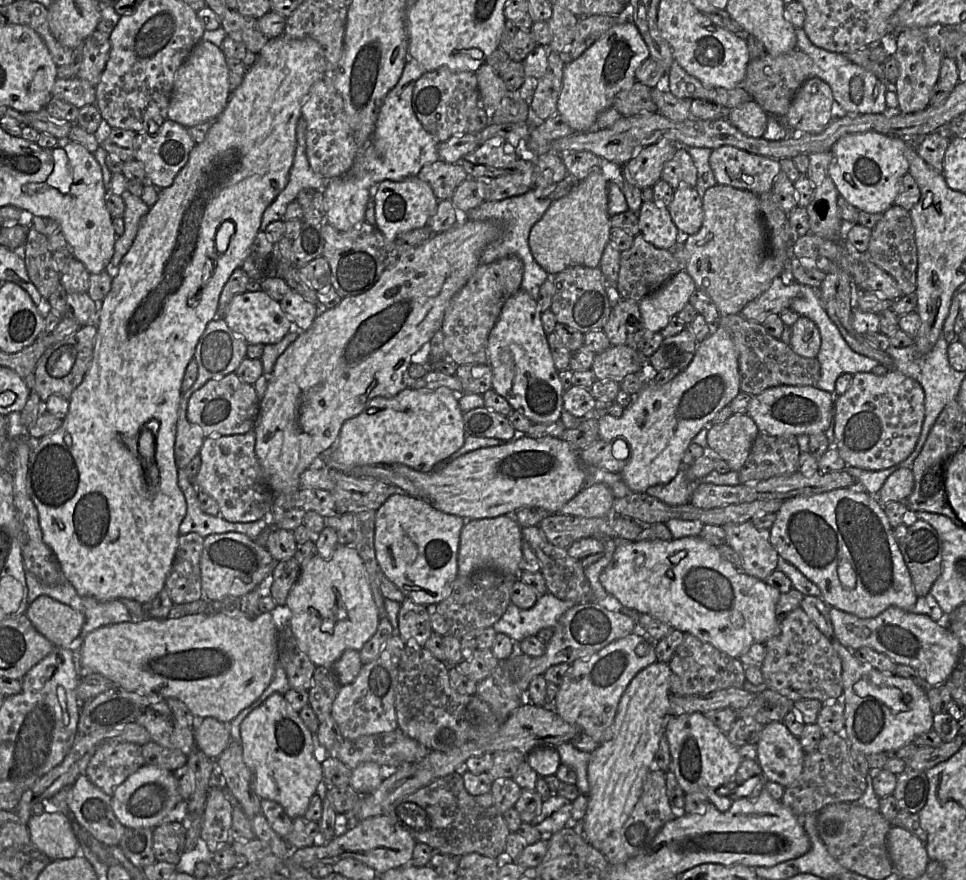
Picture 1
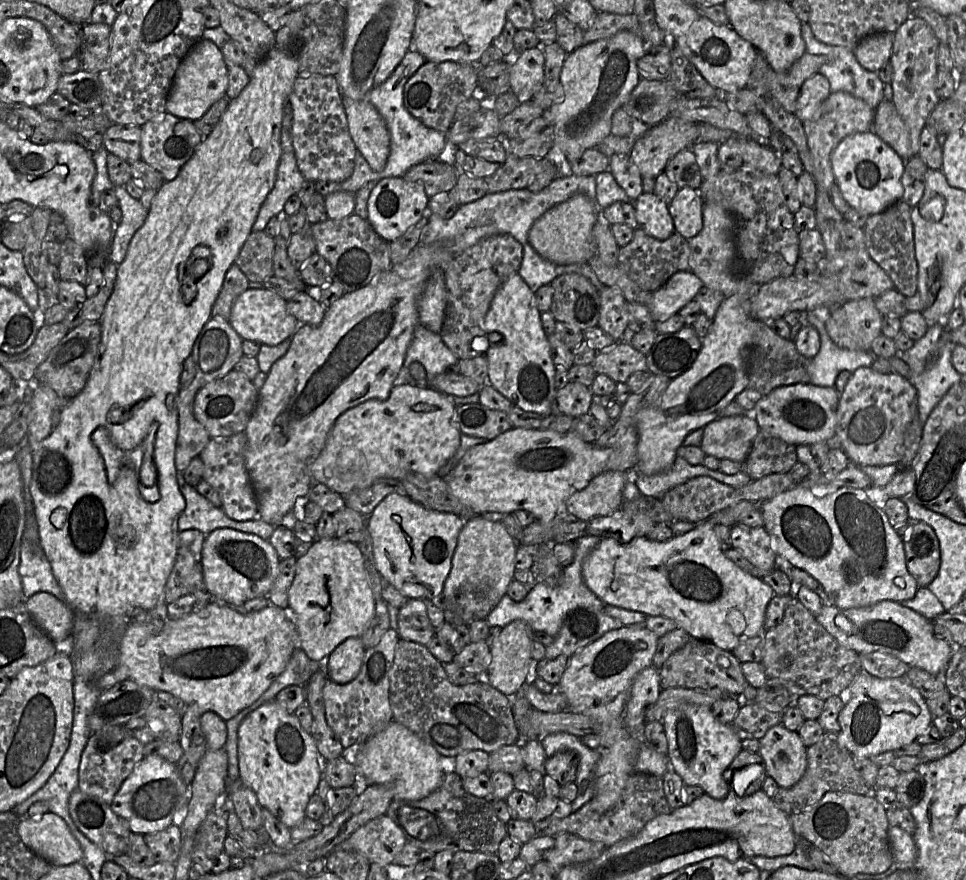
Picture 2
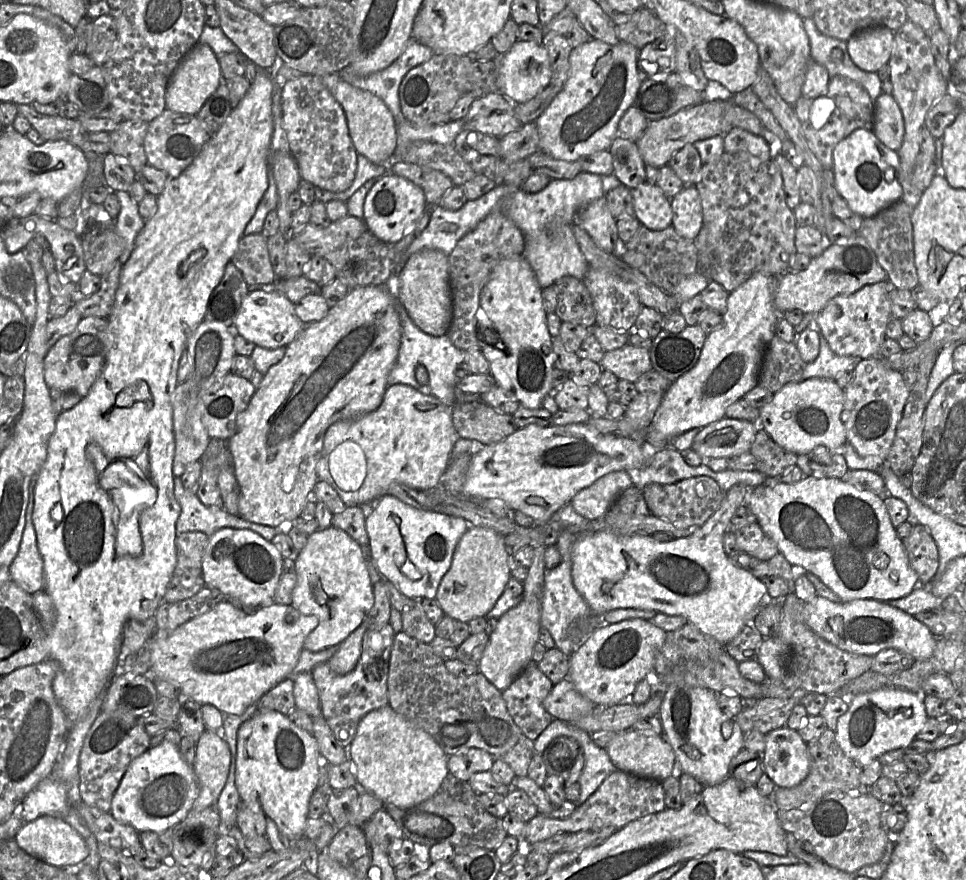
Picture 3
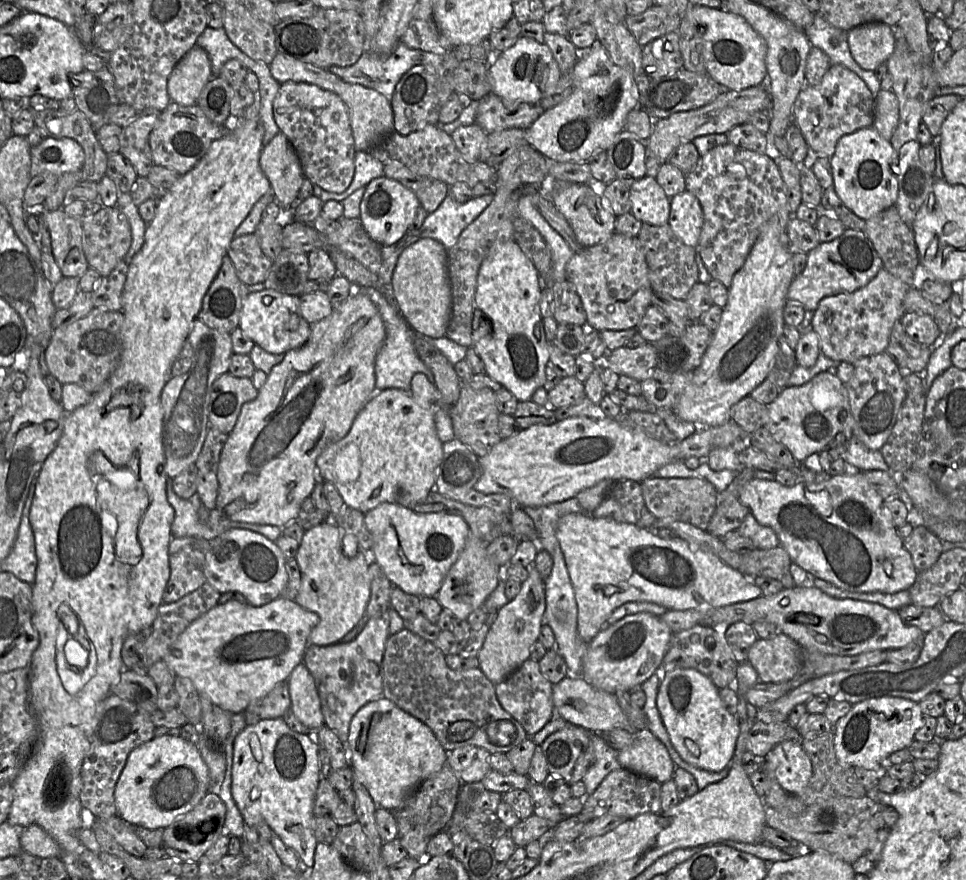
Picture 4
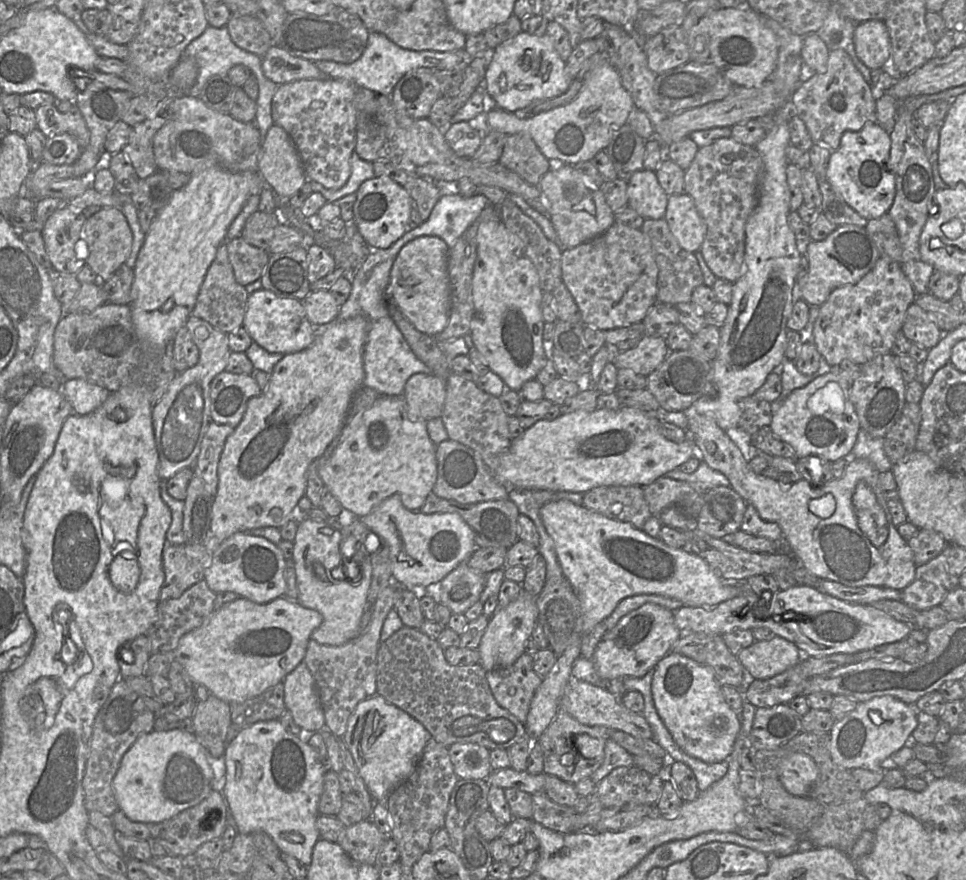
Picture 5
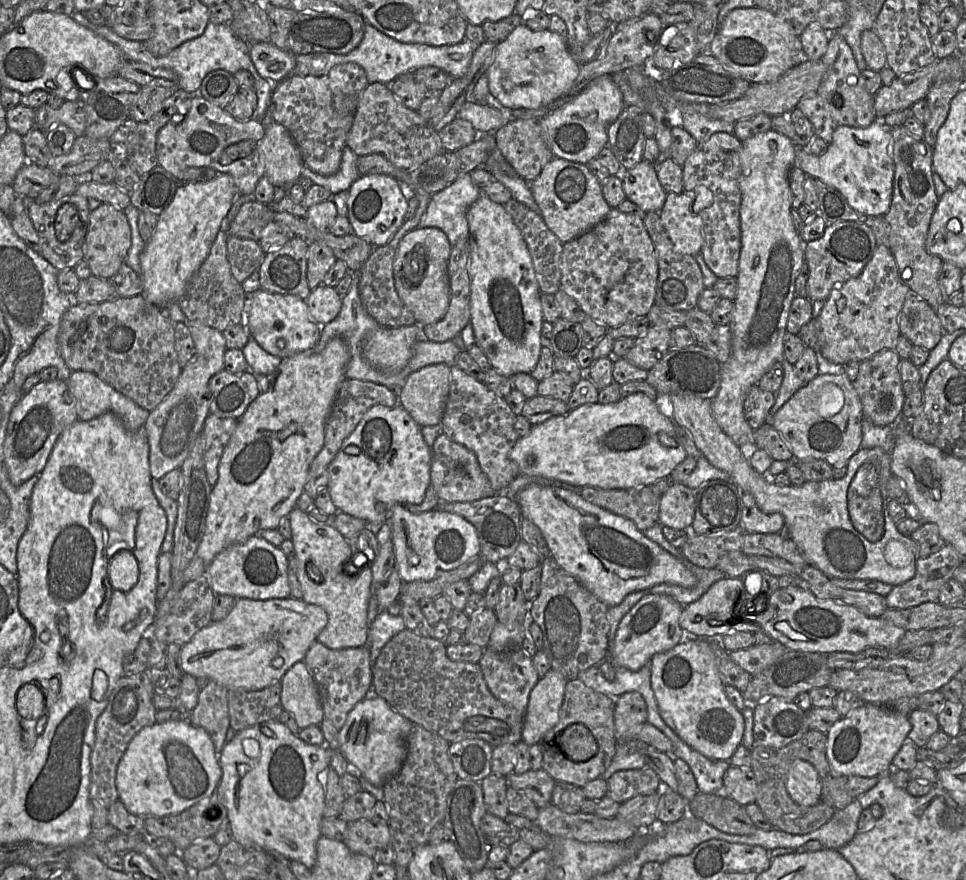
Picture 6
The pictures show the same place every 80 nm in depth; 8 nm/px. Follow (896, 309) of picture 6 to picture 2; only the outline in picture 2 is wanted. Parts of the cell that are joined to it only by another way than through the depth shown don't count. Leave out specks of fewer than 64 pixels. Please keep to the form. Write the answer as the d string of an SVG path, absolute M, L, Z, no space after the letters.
M874 298L848 300L830 314L825 326L835 344L854 351L870 351L873 340L881 335L883 315L875 306Z

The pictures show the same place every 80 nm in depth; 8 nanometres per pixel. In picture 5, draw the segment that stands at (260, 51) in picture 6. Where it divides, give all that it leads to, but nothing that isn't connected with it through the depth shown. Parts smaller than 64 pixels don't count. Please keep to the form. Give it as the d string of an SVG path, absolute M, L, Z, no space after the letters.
M277 45L268 49L261 64L264 75L277 85L302 79L324 80L329 77L314 62L293 56Z

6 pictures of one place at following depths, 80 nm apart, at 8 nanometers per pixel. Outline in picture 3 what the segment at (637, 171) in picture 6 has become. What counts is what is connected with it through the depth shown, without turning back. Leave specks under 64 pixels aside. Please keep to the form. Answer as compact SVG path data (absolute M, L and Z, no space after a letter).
M645 181L631 191L634 215L642 226L651 230L663 230L671 225L671 199L657 184Z

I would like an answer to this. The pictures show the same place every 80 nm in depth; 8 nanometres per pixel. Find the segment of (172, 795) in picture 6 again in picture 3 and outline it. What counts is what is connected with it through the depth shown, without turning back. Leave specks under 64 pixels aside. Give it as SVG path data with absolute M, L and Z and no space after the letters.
M169 741L149 747L128 766L111 803L112 816L131 825L137 832L163 832L183 821L199 793L193 766L181 756L179 747Z

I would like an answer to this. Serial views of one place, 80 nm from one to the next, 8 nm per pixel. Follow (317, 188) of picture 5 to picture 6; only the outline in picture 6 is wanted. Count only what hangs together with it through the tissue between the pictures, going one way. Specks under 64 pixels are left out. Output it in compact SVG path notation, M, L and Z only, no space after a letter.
M346 146L343 150L340 168L335 174L321 175L303 164L301 177L296 183L299 183L302 178L308 178L314 184L328 189L333 195L342 191L349 191L351 185L361 176L357 168L358 158L359 156Z

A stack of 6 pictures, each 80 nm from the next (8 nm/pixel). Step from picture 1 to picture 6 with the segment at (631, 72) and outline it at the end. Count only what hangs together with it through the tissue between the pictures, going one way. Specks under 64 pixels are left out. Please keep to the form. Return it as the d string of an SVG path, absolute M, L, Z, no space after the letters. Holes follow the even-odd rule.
M602 75L594 79L565 105L554 109L540 119L542 136L555 157L587 164L595 159L600 150L608 146L608 126L613 123L624 109L623 96L611 75ZM466 101L463 104L458 117L463 120L469 121L473 125L475 130L479 133L494 133L502 126L507 124L510 120L516 118L512 116L512 109L509 109L505 106L503 110L499 110L486 104L478 104L469 101Z

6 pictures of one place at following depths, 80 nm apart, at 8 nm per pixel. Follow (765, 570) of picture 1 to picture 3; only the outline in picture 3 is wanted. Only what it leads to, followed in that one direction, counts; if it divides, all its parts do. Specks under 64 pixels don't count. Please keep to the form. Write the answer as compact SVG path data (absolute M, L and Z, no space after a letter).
M757 522L735 530L734 533L739 551L760 560L769 560L779 552L775 542L764 533Z

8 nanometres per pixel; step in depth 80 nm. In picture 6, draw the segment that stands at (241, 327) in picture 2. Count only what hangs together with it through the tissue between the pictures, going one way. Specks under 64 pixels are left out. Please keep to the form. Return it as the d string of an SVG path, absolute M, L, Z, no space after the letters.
M263 289L248 295L245 327L265 351L282 359L312 350L321 337L321 326L311 318L306 300Z

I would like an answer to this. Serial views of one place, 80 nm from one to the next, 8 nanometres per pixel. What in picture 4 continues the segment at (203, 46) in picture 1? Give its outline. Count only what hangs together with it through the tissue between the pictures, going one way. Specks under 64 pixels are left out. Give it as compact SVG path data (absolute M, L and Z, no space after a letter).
M195 45L174 67L167 85L170 102L182 106L197 104L205 85L211 80L208 53Z

